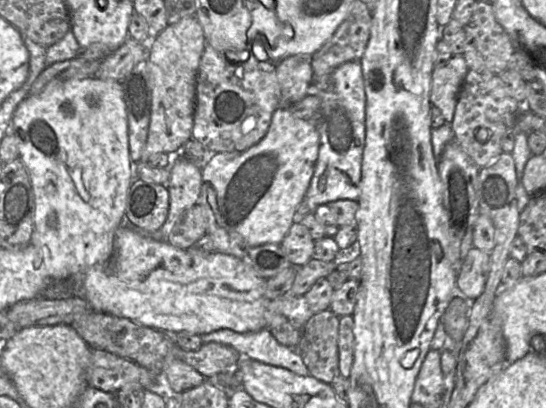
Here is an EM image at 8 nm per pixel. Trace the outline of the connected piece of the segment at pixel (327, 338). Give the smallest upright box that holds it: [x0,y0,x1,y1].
[297,308,339,384]

